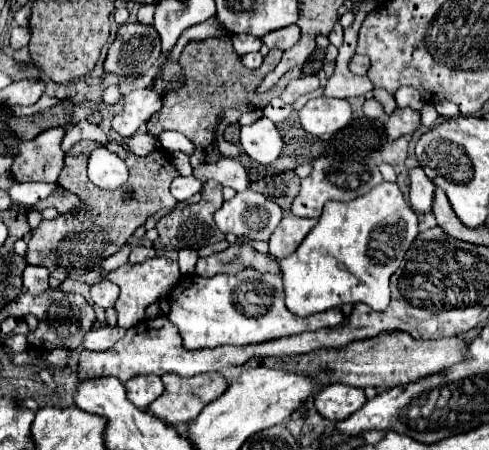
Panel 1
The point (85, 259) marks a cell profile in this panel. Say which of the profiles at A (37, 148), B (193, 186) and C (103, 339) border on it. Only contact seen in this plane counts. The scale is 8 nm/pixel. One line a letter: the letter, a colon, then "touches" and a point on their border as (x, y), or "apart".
A: touches (62, 165)
B: touches (170, 191)
C: apart

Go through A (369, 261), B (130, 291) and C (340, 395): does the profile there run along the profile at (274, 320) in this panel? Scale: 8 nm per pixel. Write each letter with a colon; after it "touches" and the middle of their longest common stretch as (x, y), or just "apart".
A: touches (290, 310)
B: touches (173, 286)
C: apart

